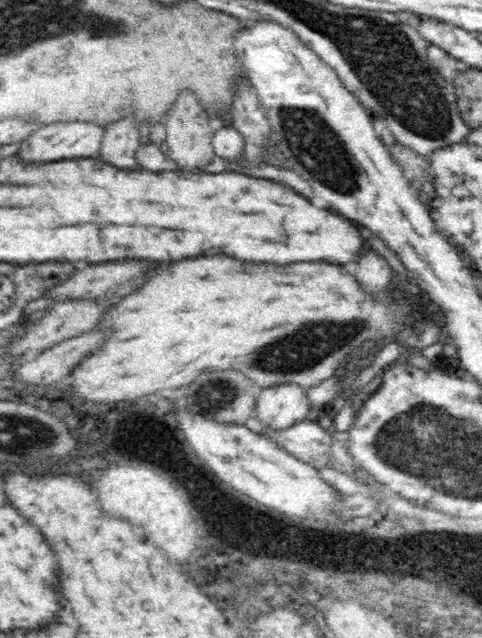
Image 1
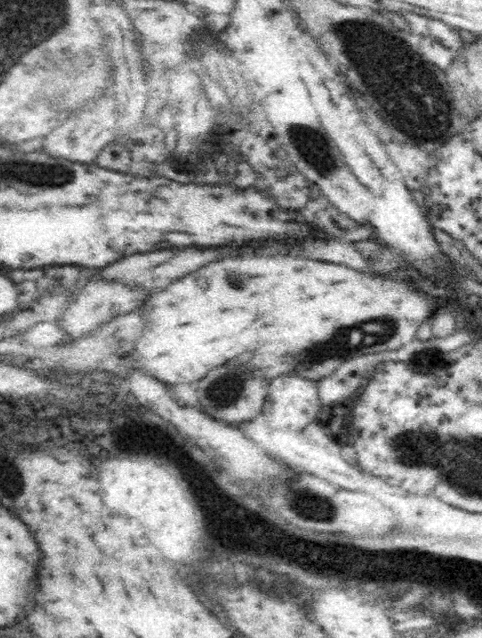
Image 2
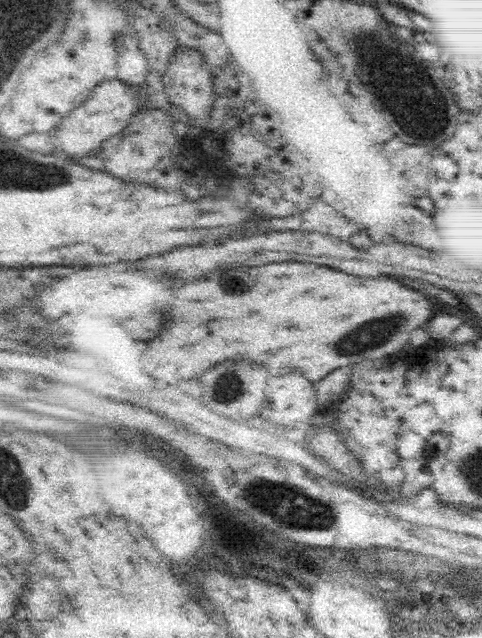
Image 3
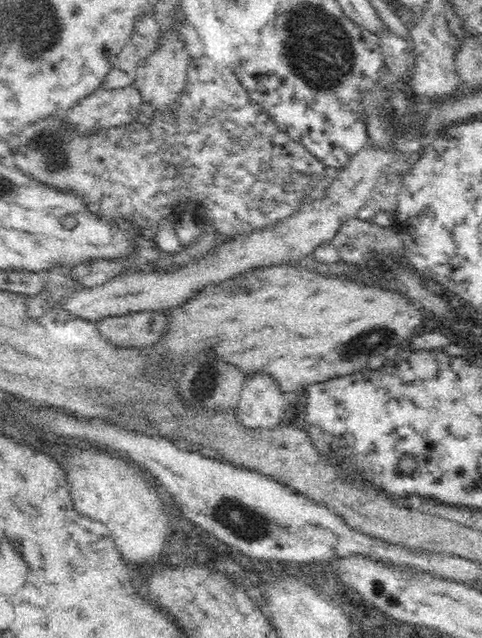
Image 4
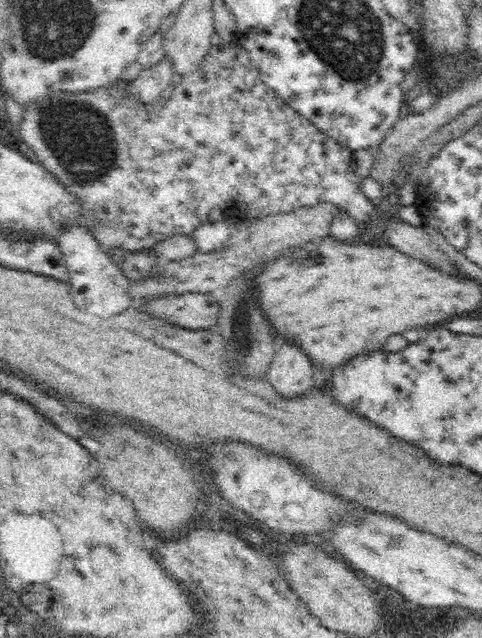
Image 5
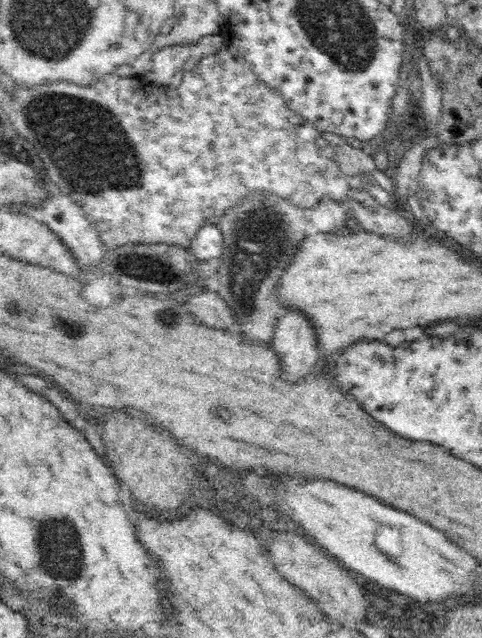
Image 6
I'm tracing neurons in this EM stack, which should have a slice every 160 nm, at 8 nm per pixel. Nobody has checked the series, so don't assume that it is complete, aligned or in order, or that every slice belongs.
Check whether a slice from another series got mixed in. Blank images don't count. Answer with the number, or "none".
none

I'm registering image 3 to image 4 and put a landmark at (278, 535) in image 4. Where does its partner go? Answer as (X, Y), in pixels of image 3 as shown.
(310, 519)

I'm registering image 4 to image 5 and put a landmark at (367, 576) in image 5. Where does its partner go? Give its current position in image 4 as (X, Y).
(334, 592)

